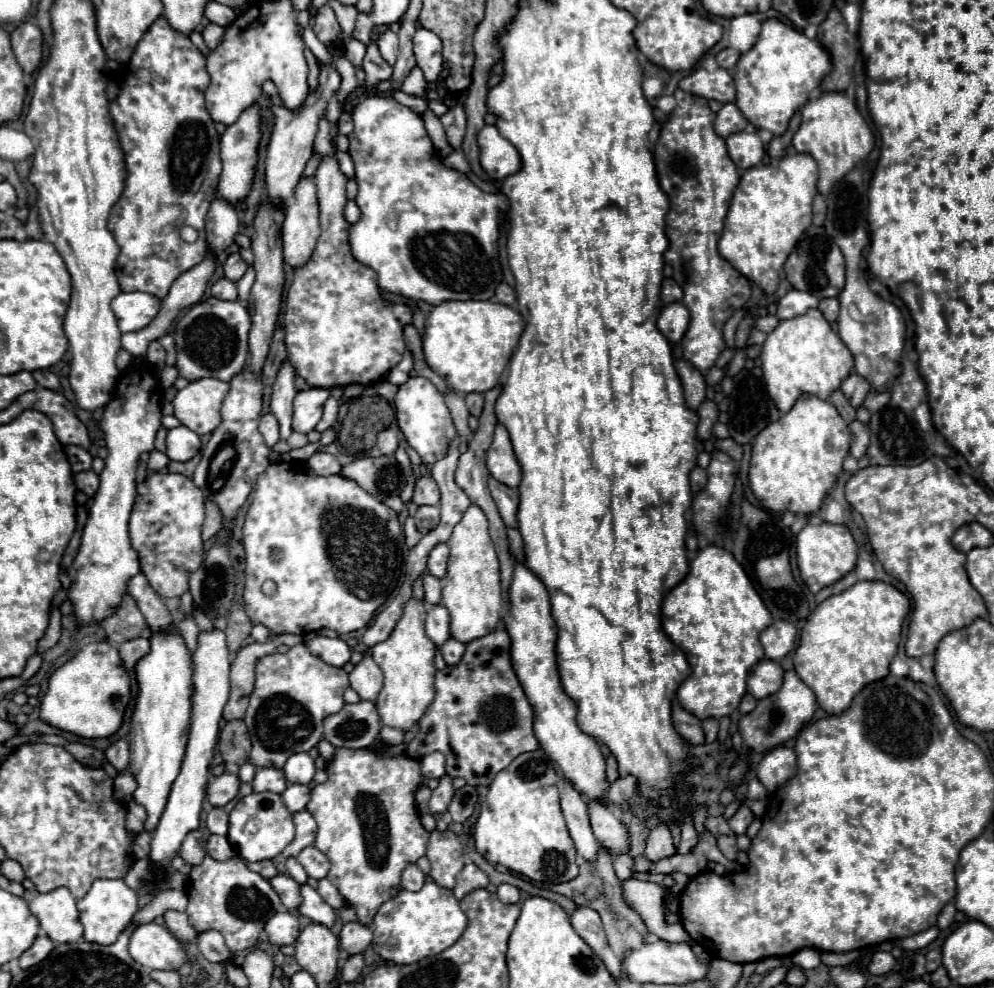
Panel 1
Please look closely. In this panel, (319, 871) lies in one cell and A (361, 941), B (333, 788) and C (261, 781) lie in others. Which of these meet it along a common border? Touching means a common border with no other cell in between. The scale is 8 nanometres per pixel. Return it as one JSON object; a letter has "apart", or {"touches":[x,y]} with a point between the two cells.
{"A":"apart","B":{"touches":[326,856]},"C":"apart"}

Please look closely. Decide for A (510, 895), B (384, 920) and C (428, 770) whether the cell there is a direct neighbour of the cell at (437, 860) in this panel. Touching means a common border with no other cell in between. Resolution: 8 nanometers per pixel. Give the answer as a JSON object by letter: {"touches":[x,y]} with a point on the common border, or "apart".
{"A":"apart","B":{"touches":[442,886]},"C":"apart"}

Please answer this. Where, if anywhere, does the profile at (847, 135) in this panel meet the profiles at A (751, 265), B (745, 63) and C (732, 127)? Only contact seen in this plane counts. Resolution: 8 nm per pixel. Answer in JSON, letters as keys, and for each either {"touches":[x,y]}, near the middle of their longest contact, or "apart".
{"A":{"touches":[816,164]},"B":{"touches":[809,98]},"C":"apart"}

